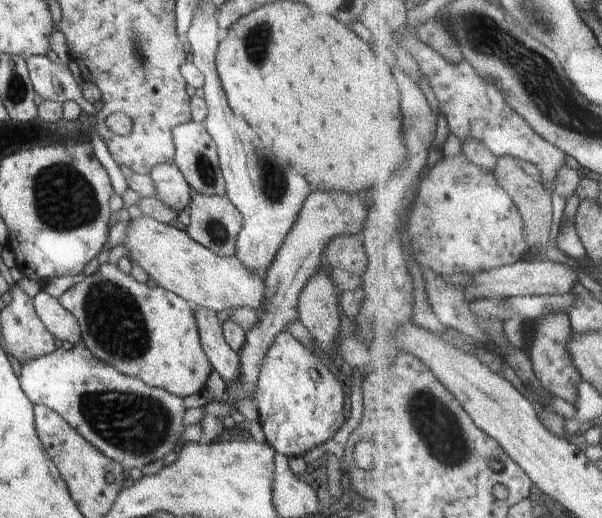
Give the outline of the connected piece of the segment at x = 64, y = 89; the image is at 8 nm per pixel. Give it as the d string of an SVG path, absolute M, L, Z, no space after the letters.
M45 55L27 58L26 65L34 92L37 92L43 100L59 104L73 100L79 104L83 112L89 115L96 112L94 105L83 97L82 87L69 71L67 64L52 62Z

